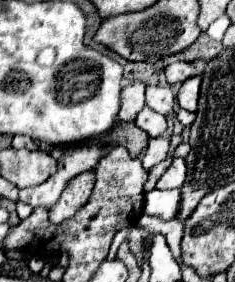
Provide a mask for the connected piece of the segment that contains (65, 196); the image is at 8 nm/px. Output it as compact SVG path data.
M83 172L81 176L75 176L63 190L59 202L51 208L49 212L51 224L61 224L61 220L69 220L79 208L83 208L93 190L93 182L95 182L93 172Z

